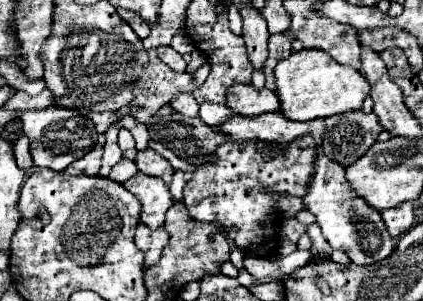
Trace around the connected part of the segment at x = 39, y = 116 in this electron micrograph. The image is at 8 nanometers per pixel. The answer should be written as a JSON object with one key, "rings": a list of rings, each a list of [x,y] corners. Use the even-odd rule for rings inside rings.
{"rings":[[[49,106],[43,110],[27,110],[27,112],[21,112],[21,122],[23,122],[23,134],[31,142],[29,152],[37,168],[63,172],[69,164],[83,158],[97,144],[95,124],[87,116],[75,110],[61,110],[55,106]]]}

